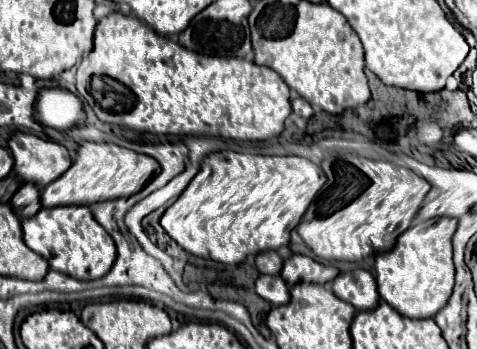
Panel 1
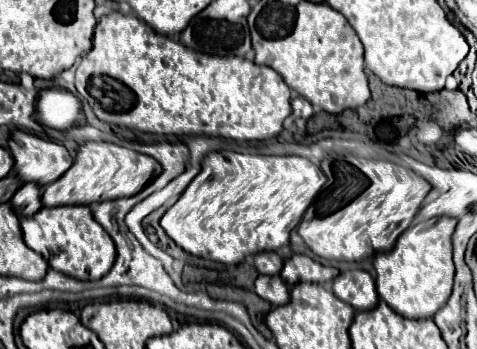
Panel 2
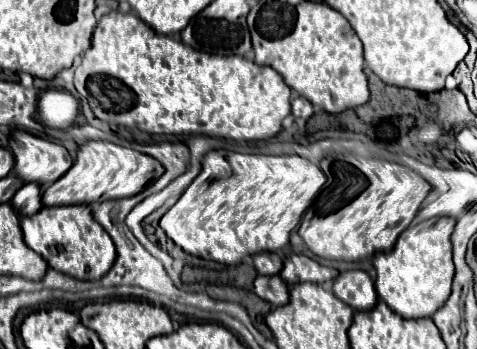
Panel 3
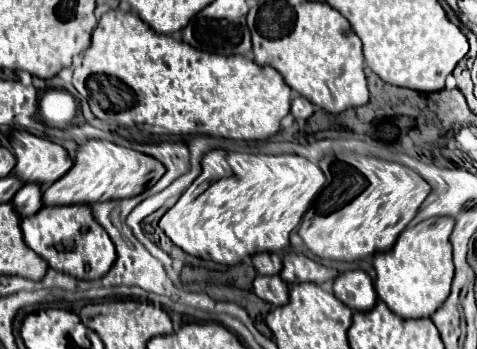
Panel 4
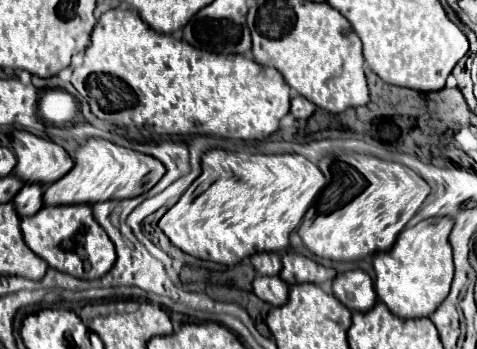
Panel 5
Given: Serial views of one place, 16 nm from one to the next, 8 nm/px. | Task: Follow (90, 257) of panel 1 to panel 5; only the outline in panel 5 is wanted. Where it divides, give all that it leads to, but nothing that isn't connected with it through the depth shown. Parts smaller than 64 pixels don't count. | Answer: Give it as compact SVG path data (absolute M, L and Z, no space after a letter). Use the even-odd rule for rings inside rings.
M88 204L76 206L44 206L30 218L20 222L26 246L38 254L50 268L66 272L74 278L96 280L102 278L116 262L114 244L110 242L104 228L94 220Z

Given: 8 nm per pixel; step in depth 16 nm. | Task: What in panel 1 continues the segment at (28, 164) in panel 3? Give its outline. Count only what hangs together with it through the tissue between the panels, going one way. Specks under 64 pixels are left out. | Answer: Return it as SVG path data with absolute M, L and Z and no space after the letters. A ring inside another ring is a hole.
M26 132L12 134L10 152L14 156L14 174L38 188L46 188L72 166L72 158L62 144Z

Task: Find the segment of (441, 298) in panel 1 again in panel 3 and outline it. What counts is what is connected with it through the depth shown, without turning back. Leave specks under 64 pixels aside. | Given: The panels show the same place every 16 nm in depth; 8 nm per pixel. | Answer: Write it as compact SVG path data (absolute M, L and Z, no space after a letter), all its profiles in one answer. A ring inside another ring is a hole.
M430 218L416 226L408 226L390 252L374 256L376 268L376 292L380 300L392 308L392 312L404 318L430 318L450 296L454 278L452 244L450 234L454 230L454 218Z

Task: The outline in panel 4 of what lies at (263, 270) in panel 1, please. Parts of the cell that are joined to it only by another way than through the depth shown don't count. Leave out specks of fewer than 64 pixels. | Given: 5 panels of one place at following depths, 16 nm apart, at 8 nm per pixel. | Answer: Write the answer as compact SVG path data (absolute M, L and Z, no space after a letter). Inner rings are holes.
M274 252L254 254L254 256L252 256L252 264L254 264L256 272L258 272L258 274L264 274L264 276L274 276L274 274L278 274L278 272L280 272L278 266L282 266L282 264L278 264L278 254L274 254Z

